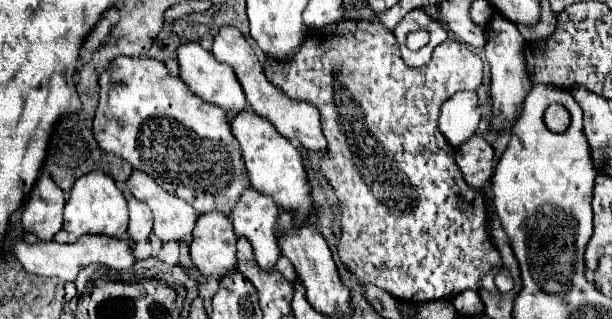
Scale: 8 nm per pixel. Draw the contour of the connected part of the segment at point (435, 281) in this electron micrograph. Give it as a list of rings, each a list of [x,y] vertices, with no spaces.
[[[378,19],[371,20],[346,20],[338,24],[342,30],[332,34],[332,26],[320,28],[320,30],[312,30],[308,34],[308,40],[304,42],[304,46],[300,48],[300,52],[296,52],[296,56],[292,56],[292,60],[286,62],[278,62],[274,58],[266,60],[266,78],[280,88],[288,98],[298,100],[298,102],[308,102],[314,104],[322,116],[322,132],[328,140],[326,152],[320,156],[320,172],[324,176],[324,180],[332,186],[332,190],[338,196],[338,208],[340,208],[340,226],[342,226],[342,236],[338,242],[338,256],[342,260],[342,264],[352,270],[362,284],[374,284],[386,292],[390,292],[392,296],[396,296],[398,300],[406,300],[406,302],[434,302],[434,300],[452,300],[456,294],[472,288],[478,290],[480,288],[480,280],[484,274],[488,274],[492,268],[502,266],[502,258],[498,254],[498,250],[492,246],[490,238],[488,238],[488,230],[486,230],[486,200],[482,196],[482,190],[474,190],[468,188],[468,184],[464,182],[464,178],[460,176],[460,168],[454,162],[454,148],[446,142],[446,138],[440,134],[438,130],[438,116],[440,116],[440,106],[458,90],[476,90],[482,84],[482,72],[484,72],[484,64],[482,60],[470,52],[462,42],[448,38],[446,42],[438,44],[432,52],[432,60],[422,66],[422,68],[408,68],[400,56],[400,50],[396,48],[396,36],[392,30],[384,28],[384,24]]]

